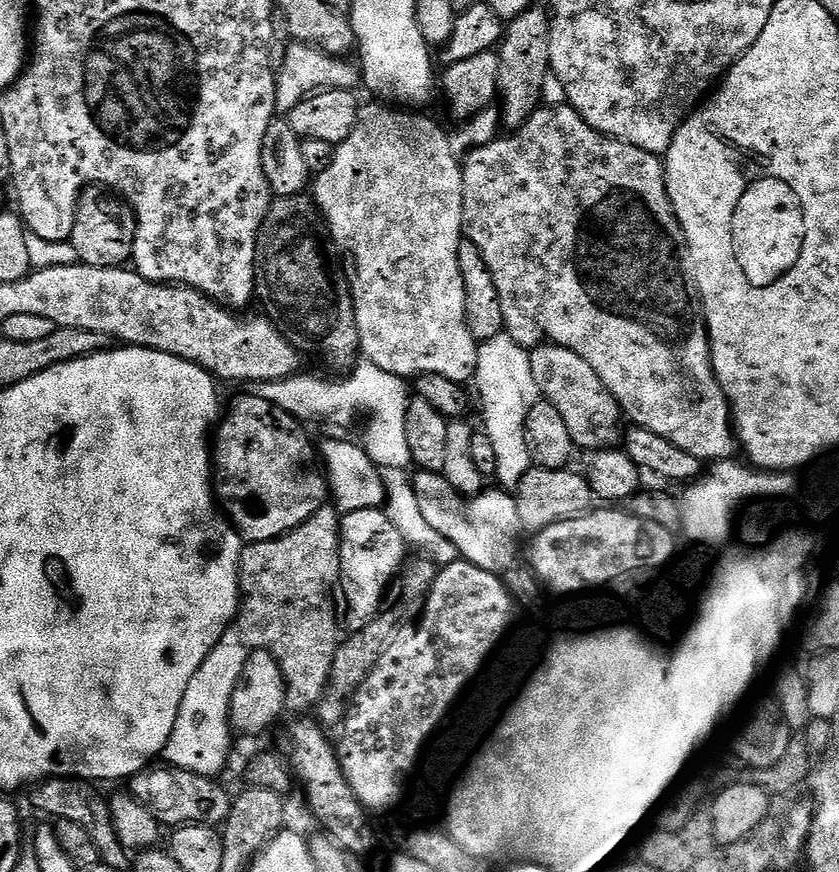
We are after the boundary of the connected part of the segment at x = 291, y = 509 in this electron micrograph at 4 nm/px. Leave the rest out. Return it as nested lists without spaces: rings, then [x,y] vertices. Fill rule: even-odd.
[[[253,394],[238,397],[226,416],[227,412],[214,432],[214,443],[210,448],[210,479],[215,499],[228,523],[241,537],[249,536],[246,538],[253,542],[274,539],[305,520],[311,520],[327,501],[324,499],[329,499],[330,490],[318,459],[317,445],[315,448],[311,438],[304,433],[305,425],[286,410]]]

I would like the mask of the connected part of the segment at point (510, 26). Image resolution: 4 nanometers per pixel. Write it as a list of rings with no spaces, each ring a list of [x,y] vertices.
[[[531,6],[507,21],[504,35],[500,37],[498,55],[500,73],[498,74],[498,100],[502,105],[502,120],[505,125],[518,126],[536,111],[540,100],[540,83],[548,67],[548,21],[549,13],[538,6]]]

